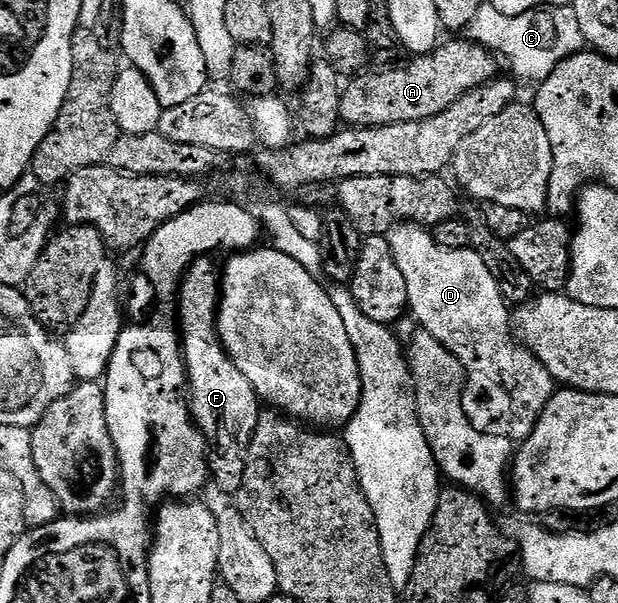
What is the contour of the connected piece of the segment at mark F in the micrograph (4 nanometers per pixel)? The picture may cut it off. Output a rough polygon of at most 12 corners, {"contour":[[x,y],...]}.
{"contour":[[192,260],[178,289],[190,411],[208,471],[242,486],[260,395],[228,358],[218,264]]}

